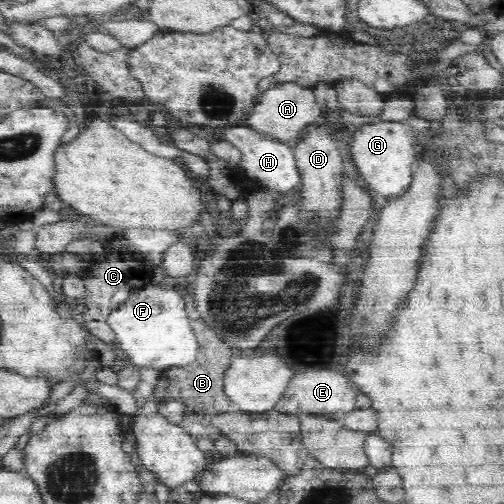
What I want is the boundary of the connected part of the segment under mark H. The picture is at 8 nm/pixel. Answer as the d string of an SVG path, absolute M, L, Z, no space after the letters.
M248 124L228 128L223 132L223 139L231 142L241 152L241 159L237 164L241 176L247 177L258 185L274 189L280 196L289 198L294 193L300 183L300 175L296 169L292 144L286 146L284 142L272 140L272 137L268 138L260 134L256 128Z

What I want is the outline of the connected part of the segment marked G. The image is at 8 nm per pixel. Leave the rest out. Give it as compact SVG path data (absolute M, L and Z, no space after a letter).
M410 116L400 120L374 119L371 124L362 124L348 140L351 141L349 151L352 160L360 172L362 184L372 193L382 196L400 195L406 191L411 182L411 174L420 158L420 152L414 138L418 134L432 131L433 122L423 118Z

